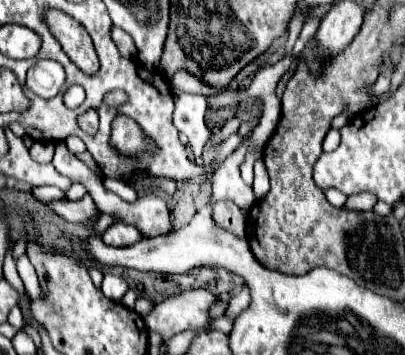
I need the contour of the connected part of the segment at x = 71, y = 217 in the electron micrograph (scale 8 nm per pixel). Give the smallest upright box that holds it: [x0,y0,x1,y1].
[46,195,98,222]

